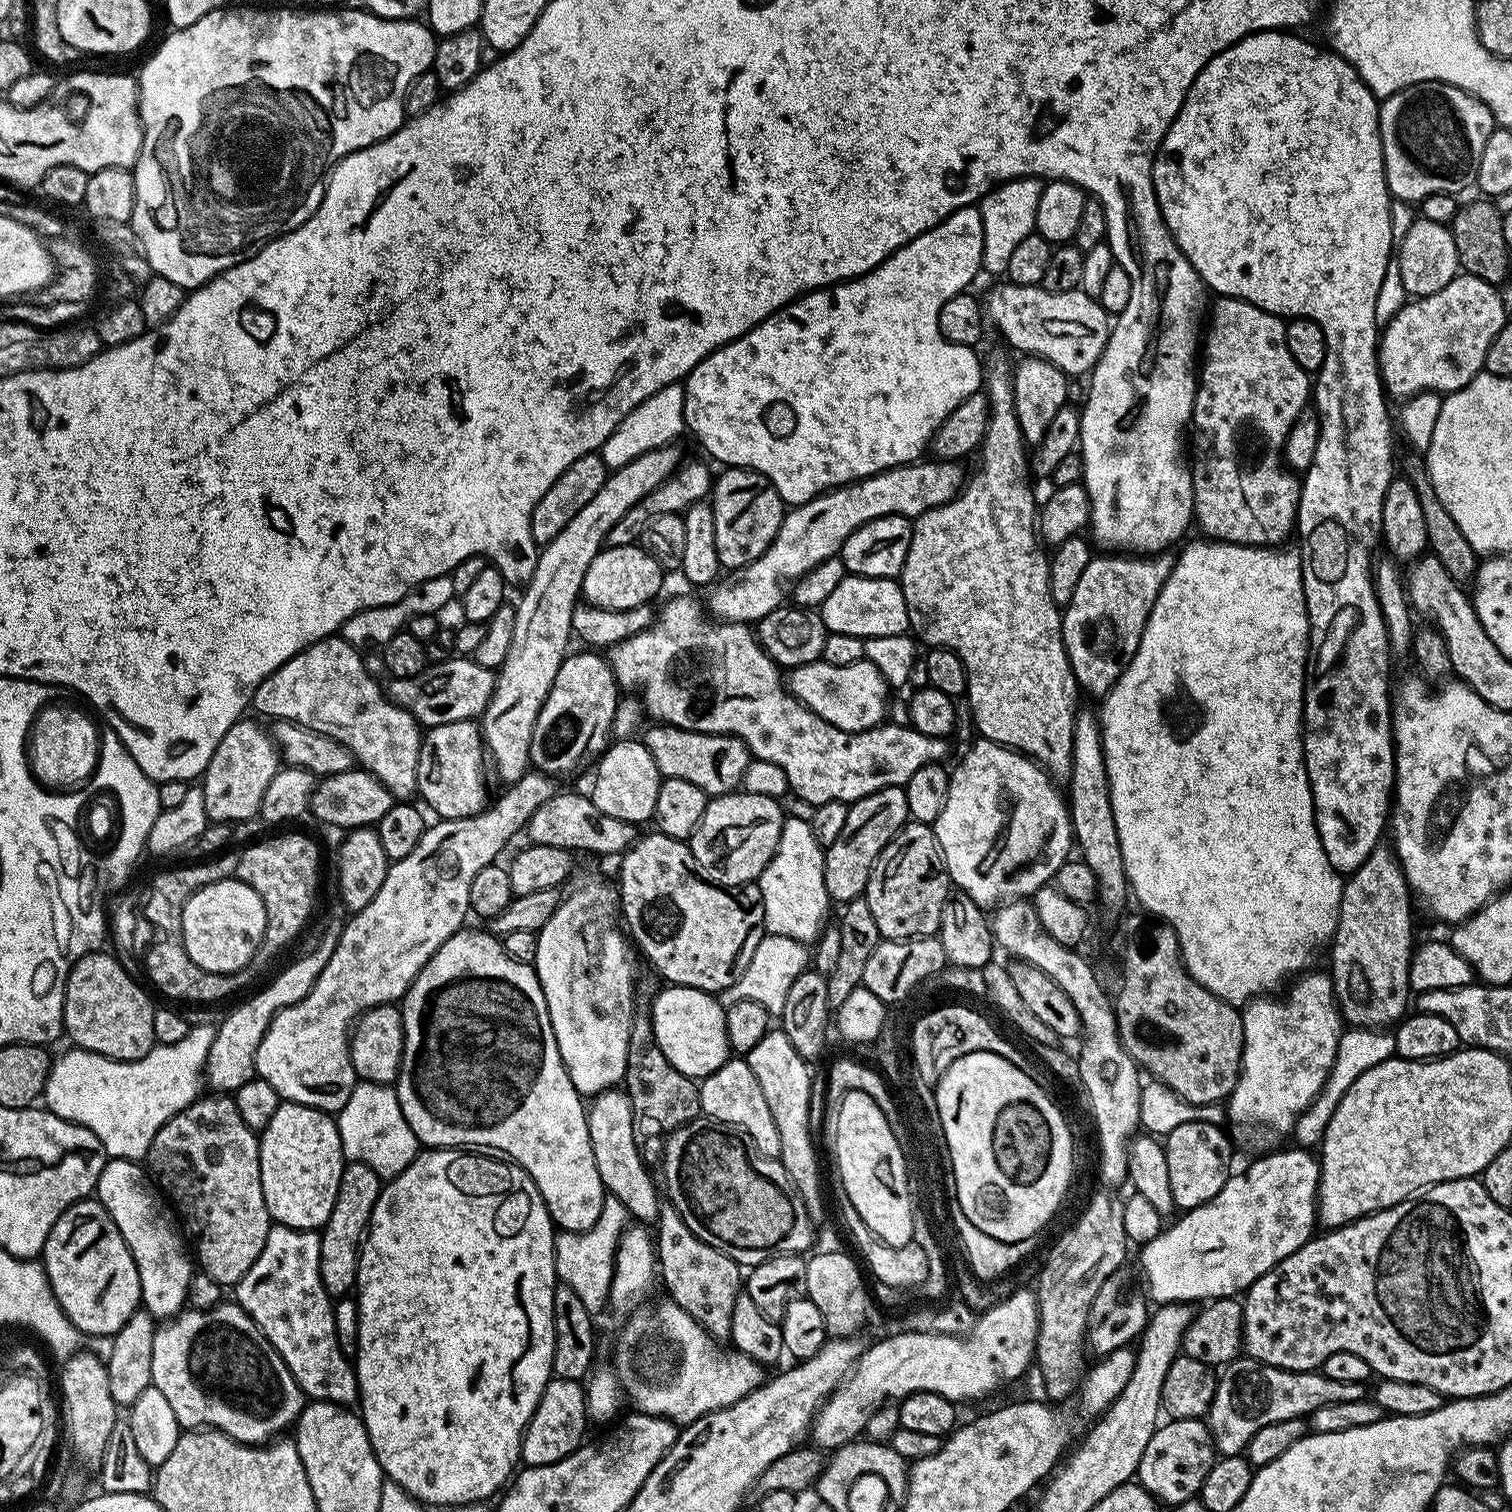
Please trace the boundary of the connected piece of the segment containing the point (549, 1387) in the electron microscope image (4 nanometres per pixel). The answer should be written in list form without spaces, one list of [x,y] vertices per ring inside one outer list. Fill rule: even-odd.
[[[579,1380],[548,1381],[542,1398],[524,1429],[524,1440],[520,1443],[520,1458],[525,1465],[537,1468],[543,1464],[553,1464],[566,1458],[585,1443],[584,1431],[590,1428],[586,1414],[585,1385]]]

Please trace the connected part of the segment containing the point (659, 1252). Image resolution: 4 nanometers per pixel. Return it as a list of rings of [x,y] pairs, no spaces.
[[[671,1202],[660,1205],[660,1213],[654,1221],[654,1243],[658,1276],[662,1284],[668,1287],[667,1295],[678,1306],[682,1306],[686,1314],[690,1314],[690,1318],[697,1320],[713,1338],[720,1342],[727,1341],[730,1337],[730,1318],[734,1314],[734,1302],[742,1294],[741,1265],[737,1264],[734,1258],[722,1254],[722,1250],[702,1242],[702,1238],[698,1238],[698,1234],[694,1234],[694,1230],[690,1230],[690,1226],[682,1222],[682,1214],[678,1214]]]

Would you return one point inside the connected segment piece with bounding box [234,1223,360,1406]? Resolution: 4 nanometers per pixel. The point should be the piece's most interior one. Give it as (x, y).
(283, 1293)

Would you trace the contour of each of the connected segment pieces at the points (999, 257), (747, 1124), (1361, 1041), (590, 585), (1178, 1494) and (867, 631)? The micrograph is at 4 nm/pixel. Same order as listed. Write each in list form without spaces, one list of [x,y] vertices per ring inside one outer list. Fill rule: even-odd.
[[[1022,176],[1019,180],[1005,180],[997,184],[991,192],[984,195],[978,207],[982,214],[982,268],[985,273],[1000,278],[1008,271],[1010,254],[1018,247],[1022,238],[1033,235],[1036,231],[1036,211],[1038,198],[1042,194],[1044,184],[1037,177]]]
[[[729,1058],[718,1070],[703,1077],[698,1087],[700,1111],[707,1119],[739,1128],[750,1141],[751,1147],[755,1148],[760,1155],[779,1157],[782,1142],[778,1139],[778,1126],[774,1126],[770,1106],[766,1106],[766,1097],[762,1094],[762,1086],[758,1086],[758,1078],[754,1078],[754,1070],[750,1070],[747,1059]]]
[[[1348,1028],[1339,1038],[1338,1054],[1335,1055],[1334,1066],[1323,1084],[1322,1091],[1315,1098],[1315,1102],[1297,1117],[1292,1131],[1295,1143],[1299,1147],[1314,1148],[1324,1139],[1326,1126],[1337,1109],[1338,1102],[1345,1096],[1347,1090],[1366,1072],[1374,1066],[1391,1059],[1396,1053],[1396,1037],[1388,1030],[1371,1028]]]
[[[627,544],[626,546],[618,546],[617,548],[608,546],[605,547],[602,551],[598,553],[598,555],[594,558],[594,562],[590,562],[590,566],[586,570],[586,574],[584,575],[584,586],[582,589],[582,596],[587,603],[593,604],[595,608],[606,608],[609,612],[627,612],[629,610],[639,609],[641,606],[639,604],[644,604],[647,600],[652,600],[656,595],[660,592],[660,587],[664,584],[664,579],[666,579],[666,573],[663,568],[661,568],[660,564],[654,557],[644,549],[643,546],[637,546],[636,544]]]
[[[1169,1419],[1167,1423],[1161,1423],[1150,1438],[1138,1462],[1135,1479],[1161,1505],[1175,1506],[1185,1504],[1199,1493],[1202,1482],[1206,1482],[1206,1474],[1210,1474],[1218,1459],[1218,1453],[1212,1442],[1212,1431],[1203,1419]]]
[[[845,575],[845,578],[830,598],[820,605],[820,617],[829,632],[854,634],[861,638],[885,636],[886,634],[905,634],[909,631],[906,598],[895,579],[870,578],[869,576]]]

